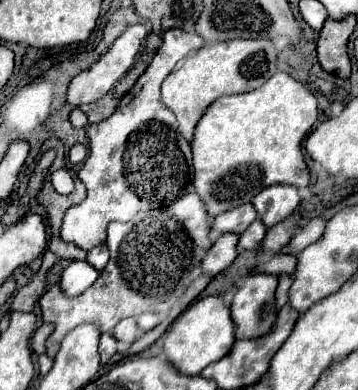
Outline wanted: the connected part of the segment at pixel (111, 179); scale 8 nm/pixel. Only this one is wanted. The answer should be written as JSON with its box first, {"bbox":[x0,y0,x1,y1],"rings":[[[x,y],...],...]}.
{"bbox":[59,28,199,252],"rings":[[[179,28],[167,30],[151,64],[107,120],[88,124],[86,115],[79,108],[71,112],[71,124],[83,127],[89,140],[89,156],[77,174],[87,188],[87,198],[65,212],[59,232],[63,242],[73,242],[77,248],[89,252],[105,242],[109,222],[129,222],[137,212],[169,206],[173,202],[173,190],[175,200],[187,192],[187,186],[193,180],[191,148],[179,134],[175,114],[161,106],[159,88],[171,68],[195,48],[199,48],[199,38],[195,34]]]}

